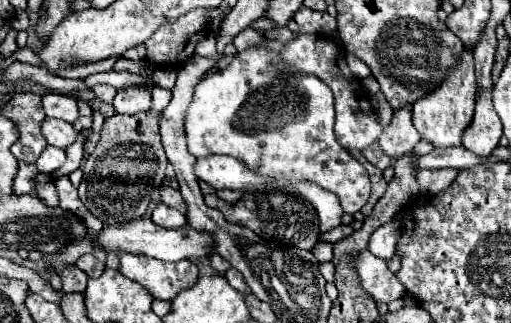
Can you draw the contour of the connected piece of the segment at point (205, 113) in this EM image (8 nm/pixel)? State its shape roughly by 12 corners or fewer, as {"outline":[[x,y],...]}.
{"outline":[[266,45],[194,91],[194,157],[332,191],[370,177],[334,135],[334,95]]}

